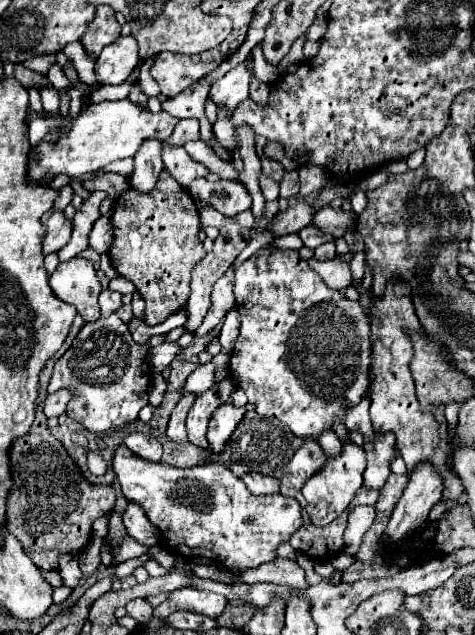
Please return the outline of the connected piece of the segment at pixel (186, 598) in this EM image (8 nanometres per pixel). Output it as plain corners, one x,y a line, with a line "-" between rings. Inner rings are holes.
183,588
175,590
169,594
169,598
155,608
155,618
167,618
169,614
177,610
189,610
189,612
199,612
211,618
217,618
227,606
227,598
205,592
205,590
195,590
195,588

